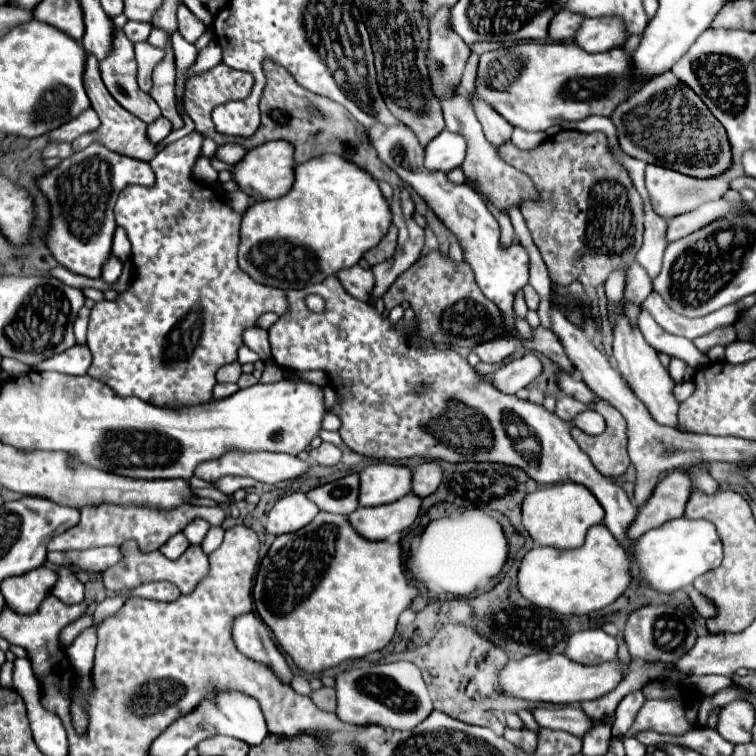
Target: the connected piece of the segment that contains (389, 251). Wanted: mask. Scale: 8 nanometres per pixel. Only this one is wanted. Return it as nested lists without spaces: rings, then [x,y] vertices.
[[[392,225],[390,231],[388,231],[388,235],[380,241],[380,245],[374,247],[372,251],[368,251],[368,253],[364,255],[364,259],[366,259],[368,263],[382,263],[382,261],[392,259],[394,249],[396,249],[396,237],[398,237],[398,229]]]

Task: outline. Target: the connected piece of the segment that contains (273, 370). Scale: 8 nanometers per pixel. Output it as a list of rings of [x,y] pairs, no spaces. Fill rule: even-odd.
[[[268,360],[265,362],[265,369],[261,376],[261,383],[275,383],[285,378],[283,370],[274,362]]]

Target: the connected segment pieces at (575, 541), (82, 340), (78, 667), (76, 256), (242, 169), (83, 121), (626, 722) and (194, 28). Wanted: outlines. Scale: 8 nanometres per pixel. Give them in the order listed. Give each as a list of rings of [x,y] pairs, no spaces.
[[[556,483],[542,487],[530,495],[526,495],[522,505],[522,525],[530,533],[530,537],[538,545],[560,547],[560,549],[574,549],[580,547],[586,539],[586,533],[592,525],[602,523],[604,509],[594,499],[594,495],[578,485],[578,483]]]
[[[82,307],[78,313],[78,319],[74,323],[74,337],[76,337],[76,345],[86,345],[86,327],[88,327],[88,315],[90,309]]]
[[[84,629],[74,643],[66,649],[66,655],[76,671],[76,675],[90,675],[94,663],[94,649],[96,649],[96,629]]]
[[[90,143],[86,149],[62,159],[60,165],[36,179],[38,189],[50,203],[50,225],[44,243],[54,259],[76,275],[100,279],[102,267],[112,251],[116,231],[114,203],[128,185],[154,185],[154,175],[148,163],[108,151],[100,143]]]
[[[268,141],[244,155],[240,165],[234,167],[234,179],[252,203],[264,199],[278,199],[286,195],[294,183],[294,147],[288,141]]]
[[[86,109],[84,113],[80,113],[80,117],[56,127],[52,133],[50,133],[50,139],[52,141],[74,141],[74,137],[78,135],[84,135],[84,133],[92,133],[100,127],[100,119],[96,115],[96,111],[92,109]]]
[[[634,691],[620,701],[620,705],[616,709],[616,719],[614,719],[614,725],[612,725],[612,735],[614,737],[622,737],[624,731],[628,731],[628,727],[634,723],[636,713],[638,713],[645,700],[642,691]]]
[[[180,5],[178,7],[178,31],[188,43],[196,43],[204,35],[206,25],[196,15],[192,15],[192,11],[188,11],[186,5]]]

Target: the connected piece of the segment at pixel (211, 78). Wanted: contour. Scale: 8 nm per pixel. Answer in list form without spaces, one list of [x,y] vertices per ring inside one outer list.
[[[224,63],[212,67],[206,73],[194,75],[186,81],[186,91],[184,91],[184,109],[190,115],[190,119],[196,123],[196,131],[202,133],[204,137],[210,137],[212,141],[216,141],[218,145],[224,145],[228,141],[228,137],[220,135],[214,129],[214,123],[210,119],[212,109],[216,107],[216,103],[228,103],[228,101],[238,101],[240,97],[248,97],[254,85],[254,77],[248,71],[236,71],[232,67],[226,67]]]

